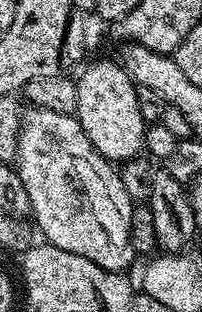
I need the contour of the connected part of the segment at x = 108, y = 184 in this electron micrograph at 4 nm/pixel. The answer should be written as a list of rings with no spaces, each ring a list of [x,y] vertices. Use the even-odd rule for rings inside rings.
[[[38,110],[34,115],[25,119],[22,133],[18,136],[18,157],[16,159],[16,169],[20,180],[24,184],[24,188],[28,192],[28,200],[30,201],[30,210],[32,211],[33,221],[36,223],[37,229],[40,231],[49,245],[56,248],[64,248],[64,252],[76,252],[76,256],[84,256],[88,260],[92,260],[92,264],[96,264],[105,270],[117,270],[119,272],[129,271],[129,266],[136,261],[136,255],[132,244],[130,243],[130,211],[132,209],[131,198],[124,190],[121,183],[119,171],[112,165],[111,159],[105,158],[103,154],[97,154],[93,144],[88,140],[88,136],[84,132],[84,128],[78,122],[74,114],[51,114],[49,110]]]

